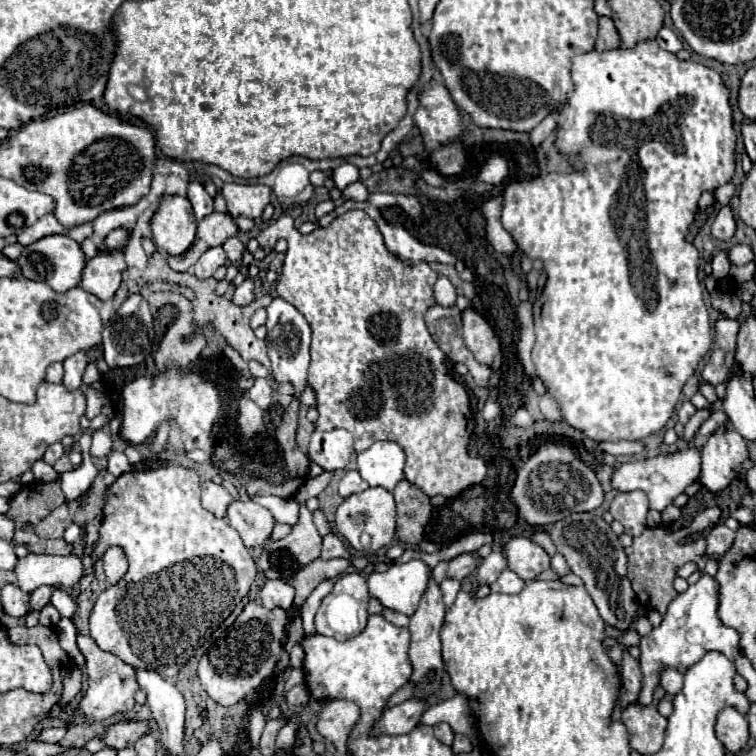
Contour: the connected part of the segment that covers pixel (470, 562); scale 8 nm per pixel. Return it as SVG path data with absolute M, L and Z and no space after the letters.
M461 554L461 556L457 556L457 558L453 558L453 560L449 562L447 578L463 580L463 578L469 576L475 568L477 568L477 558L475 558L473 554Z

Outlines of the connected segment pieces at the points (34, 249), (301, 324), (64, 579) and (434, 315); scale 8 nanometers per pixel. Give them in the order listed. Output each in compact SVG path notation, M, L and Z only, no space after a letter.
M51 234L51 236L45 236L45 238L37 240L35 244L27 246L21 252L17 264L21 266L25 278L37 280L37 282L45 282L55 292L65 292L65 290L69 290L69 288L79 284L81 270L85 266L85 256L83 256L79 244L75 240L71 240L69 236L65 236L65 234Z
M273 298L267 306L267 354L271 360L273 376L279 384L291 384L293 396L299 398L307 386L307 368L309 368L309 344L311 344L311 326L305 316L285 302L283 298Z
M27 554L19 558L15 566L17 586L25 592L33 592L39 586L61 586L71 588L77 586L85 576L85 566L79 556L41 556Z
M433 306L433 308L429 308L425 320L427 320L427 328L429 328L433 340L441 346L441 350L453 362L463 362L469 368L469 372L473 374L473 378L479 386L489 386L491 368L485 366L485 364L479 364L475 360L473 352L463 342L461 312L455 306L453 308Z

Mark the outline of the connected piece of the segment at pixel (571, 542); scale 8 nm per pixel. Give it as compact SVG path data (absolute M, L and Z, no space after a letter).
M579 512L555 522L549 534L557 546L557 552L565 556L571 572L583 580L601 618L607 624L625 630L631 624L639 602L635 600L635 592L627 580L627 556L611 526L593 512Z

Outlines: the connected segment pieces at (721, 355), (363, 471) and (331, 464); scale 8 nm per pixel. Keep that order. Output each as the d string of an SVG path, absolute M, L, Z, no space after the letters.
M719 318L715 324L715 348L705 364L701 378L713 386L725 382L731 364L735 362L735 340L739 332L739 320Z
M375 442L357 456L357 464L361 478L369 486L381 486L389 492L405 478L405 452L395 442Z
M315 430L309 442L309 458L323 470L341 470L353 454L353 436L347 430Z

